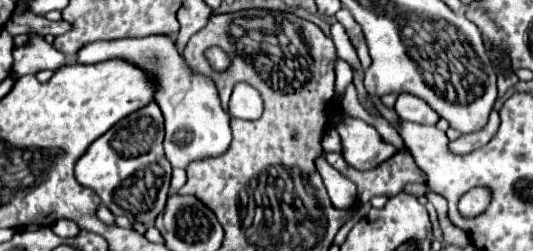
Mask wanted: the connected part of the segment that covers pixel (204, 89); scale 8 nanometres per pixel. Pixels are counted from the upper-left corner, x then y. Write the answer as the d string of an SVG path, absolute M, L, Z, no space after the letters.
M149 35L143 39L117 39L111 43L89 43L77 53L77 63L95 65L107 59L131 59L143 71L151 71L155 75L155 83L159 83L159 91L155 93L155 101L165 117L165 155L173 167L185 169L191 161L201 157L215 157L227 151L231 143L229 115L221 109L219 93L211 77L195 75L183 55L179 55L175 47L175 39L169 35Z

